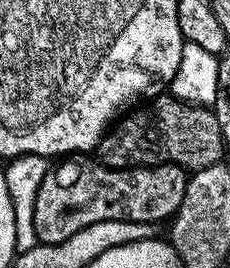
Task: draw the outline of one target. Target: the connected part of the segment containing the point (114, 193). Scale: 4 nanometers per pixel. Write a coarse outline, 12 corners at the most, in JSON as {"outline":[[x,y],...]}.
{"outline":[[72,157],[47,170],[36,235],[62,243],[104,219],[165,222],[179,165],[110,169]]}

